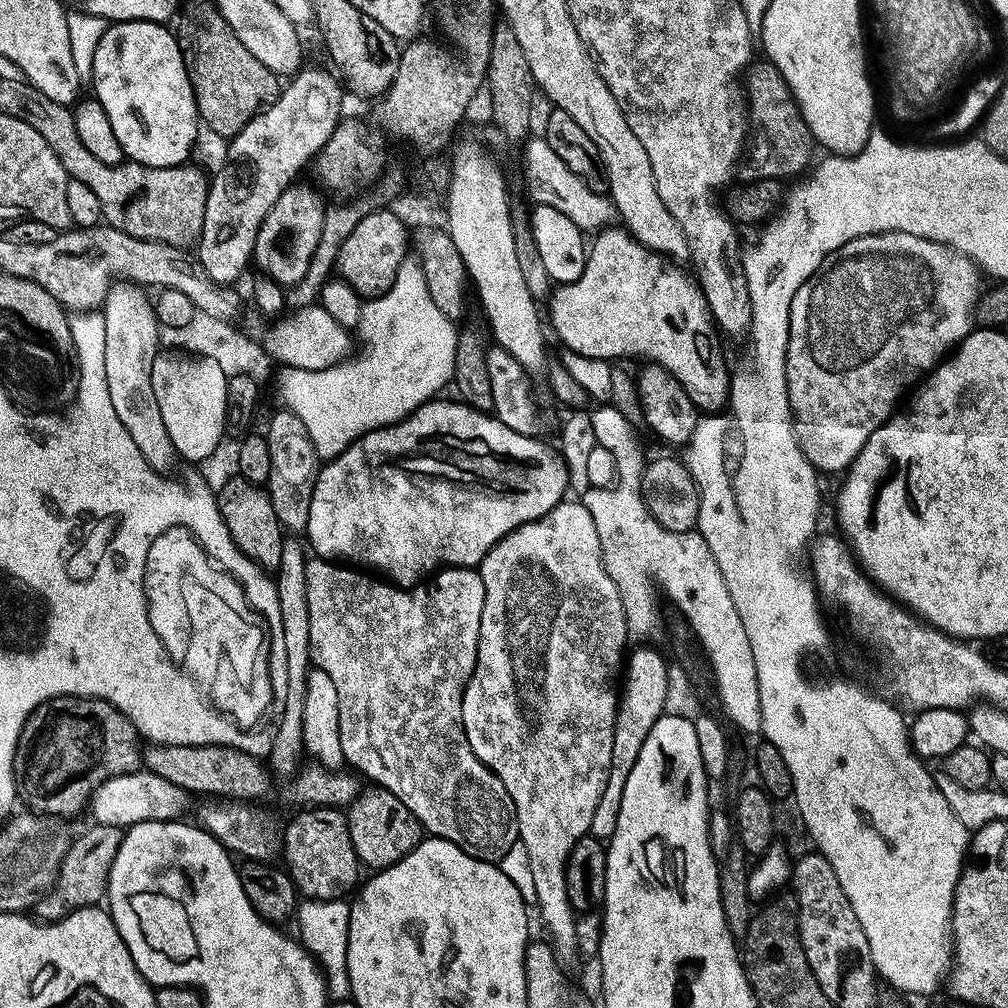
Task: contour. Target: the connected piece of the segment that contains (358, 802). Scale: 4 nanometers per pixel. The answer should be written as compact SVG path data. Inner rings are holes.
M368 786L360 795L347 805L348 829L356 857L361 865L372 867L372 870L388 868L406 854L415 850L420 841L425 839L424 827L410 814L410 810L390 790L379 786Z

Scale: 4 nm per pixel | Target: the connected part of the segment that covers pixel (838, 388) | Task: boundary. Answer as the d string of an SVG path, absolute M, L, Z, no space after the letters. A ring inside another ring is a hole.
M877 232L874 236L859 236L846 242L846 246L829 254L822 262L822 266L818 266L816 273L806 282L802 282L802 286L798 286L798 294L794 294L794 298L790 302L790 338L786 350L786 382L788 383L788 406L794 417L794 427L800 441L800 449L804 451L804 456L812 463L813 468L821 473L840 471L843 473L851 468L854 458L862 450L862 446L866 446L870 434L874 434L874 430L882 427L897 411L896 399L904 391L907 393L921 377L931 372L937 364L945 359L949 349L959 345L960 341L973 331L974 309L982 291L980 276L982 277L982 272L977 264L970 257L962 255L961 252L950 246L926 238L918 238L914 234L905 232Z

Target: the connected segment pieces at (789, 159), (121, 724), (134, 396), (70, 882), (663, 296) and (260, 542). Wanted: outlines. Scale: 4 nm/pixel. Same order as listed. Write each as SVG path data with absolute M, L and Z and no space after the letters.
M764 58L761 61L761 64L749 63L742 76L742 84L748 87L746 100L747 103L748 100L750 102L750 110L754 117L762 118L762 142L756 143L752 150L753 177L779 180L787 180L786 178L796 175L799 177L799 172L813 163L812 133L802 118L800 107L796 104L786 78L782 78L782 74L772 65L771 60Z
M55 696L52 700L47 700L45 704L40 704L28 716L28 721L24 723L24 729L20 735L20 741L16 747L16 760L12 764L12 770L16 773L16 790L21 801L25 800L27 807L33 812L39 812L41 816L59 816L61 818L69 818L68 816L76 816L80 811L85 811L86 805L91 801L93 794L98 786L102 786L102 782L106 782L115 776L122 774L130 774L137 771L142 764L142 741L141 733L130 722L130 718L126 718L126 714L119 712L116 707L108 700L98 700L95 696Z
M118 280L104 299L101 312L106 326L106 380L114 412L134 444L151 468L159 473L169 471L178 460L176 447L170 441L169 432L158 407L153 388L153 366L160 355L158 322L150 296L141 285L129 280Z
M95 822L81 836L77 835L68 849L66 858L62 858L56 875L56 883L41 896L34 905L35 919L41 922L61 920L83 908L97 907L107 897L110 866L114 866L114 854L122 846L125 829L118 826L106 826Z
M609 226L597 231L595 236L596 241L593 244L591 241L587 249L580 277L573 284L555 287L550 296L552 328L565 344L563 347L586 358L609 362L623 356L641 356L641 361L656 364L676 378L701 413L719 413L728 403L730 367L724 361L724 352L720 349L722 336L697 277L691 271L683 272L681 265L669 257L651 252L623 226Z
M238 474L233 475L233 480L226 481L218 488L216 505L222 514L222 522L226 522L226 530L230 530L230 538L238 546L238 550L242 550L246 558L250 558L265 570L279 569L286 532L274 512L267 487L243 480Z

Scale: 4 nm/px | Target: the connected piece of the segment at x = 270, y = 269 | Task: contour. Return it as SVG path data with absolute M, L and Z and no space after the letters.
M306 184L285 189L264 218L255 242L253 263L271 280L289 288L302 280L322 230L325 204L319 194Z

